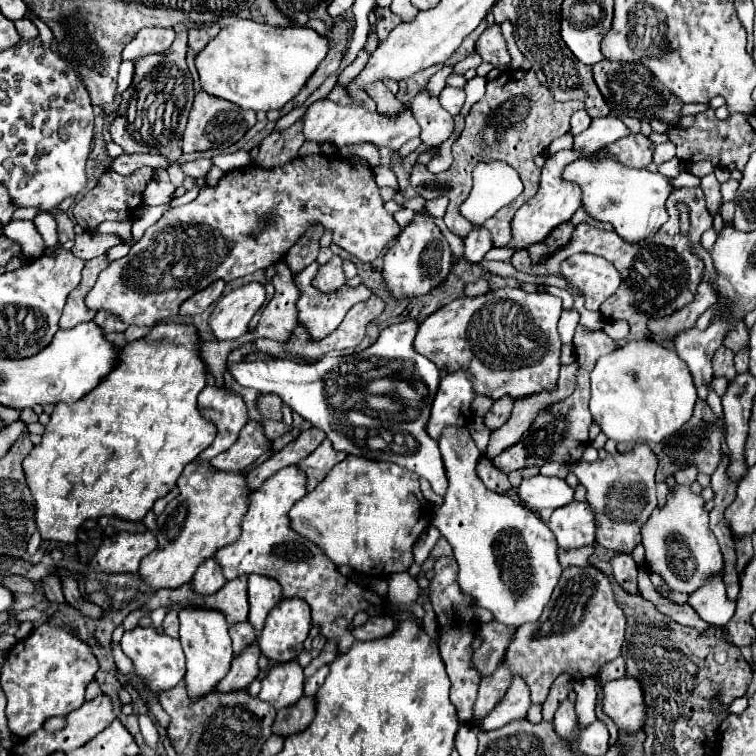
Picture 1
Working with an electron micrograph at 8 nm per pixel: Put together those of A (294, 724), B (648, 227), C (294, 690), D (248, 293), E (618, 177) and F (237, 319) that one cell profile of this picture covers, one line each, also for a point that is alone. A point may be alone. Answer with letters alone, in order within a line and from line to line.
A
B E
C
D F

